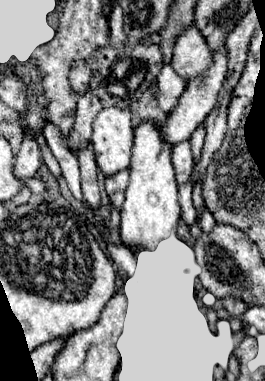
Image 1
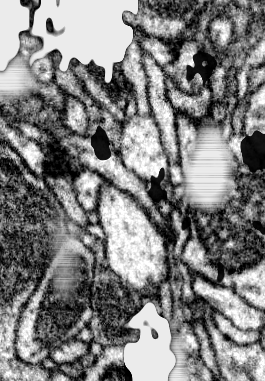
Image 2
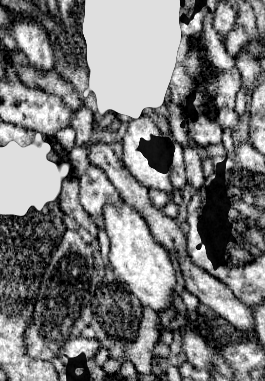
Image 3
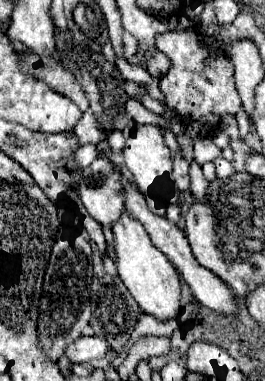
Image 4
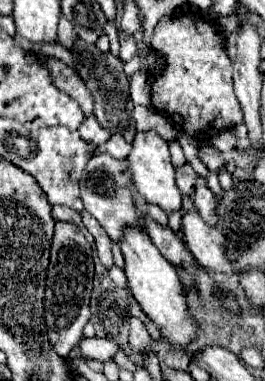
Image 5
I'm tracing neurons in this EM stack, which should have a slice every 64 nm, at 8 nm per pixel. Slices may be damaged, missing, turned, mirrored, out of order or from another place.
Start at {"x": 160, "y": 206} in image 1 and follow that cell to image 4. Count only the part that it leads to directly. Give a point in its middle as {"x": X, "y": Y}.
{"x": 151, "y": 278}

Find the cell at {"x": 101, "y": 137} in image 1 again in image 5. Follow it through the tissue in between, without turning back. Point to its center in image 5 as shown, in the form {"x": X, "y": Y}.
{"x": 154, "y": 175}

